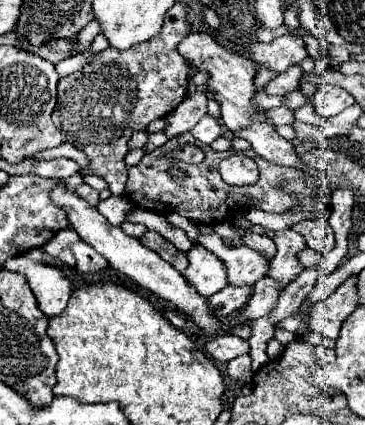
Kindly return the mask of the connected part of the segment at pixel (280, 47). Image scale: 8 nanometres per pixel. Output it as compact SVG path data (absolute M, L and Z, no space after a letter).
M279 36L269 44L251 42L247 46L247 54L257 66L265 66L277 74L307 58L305 42L299 36Z

